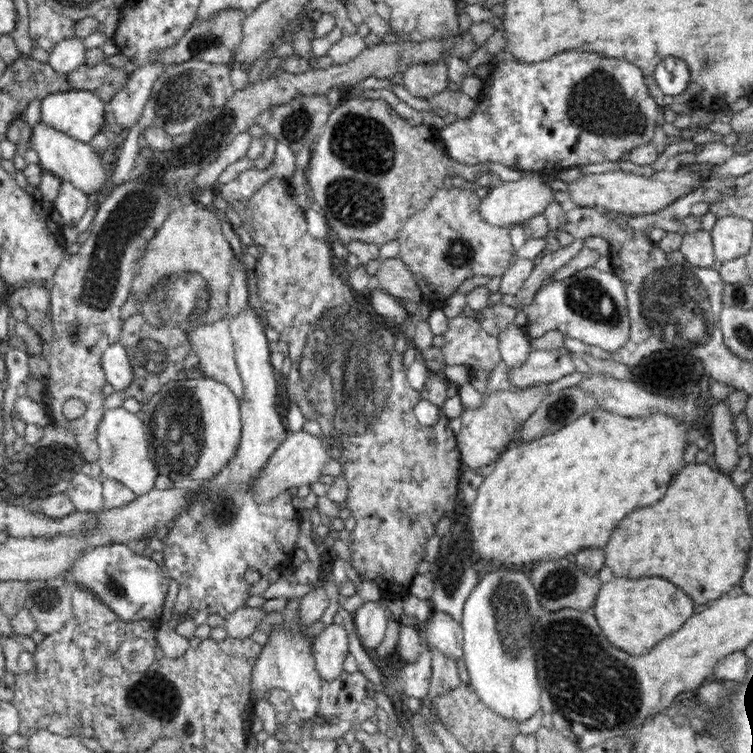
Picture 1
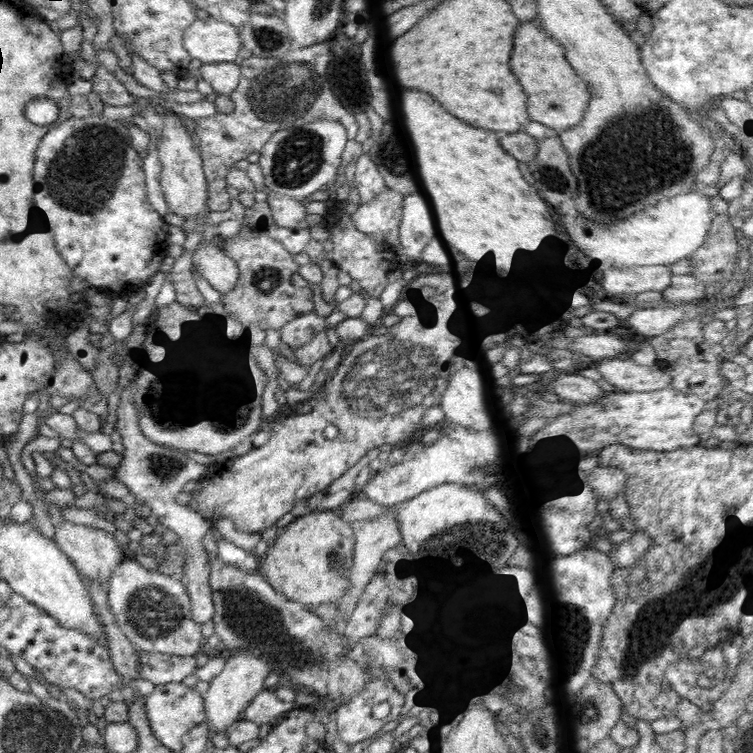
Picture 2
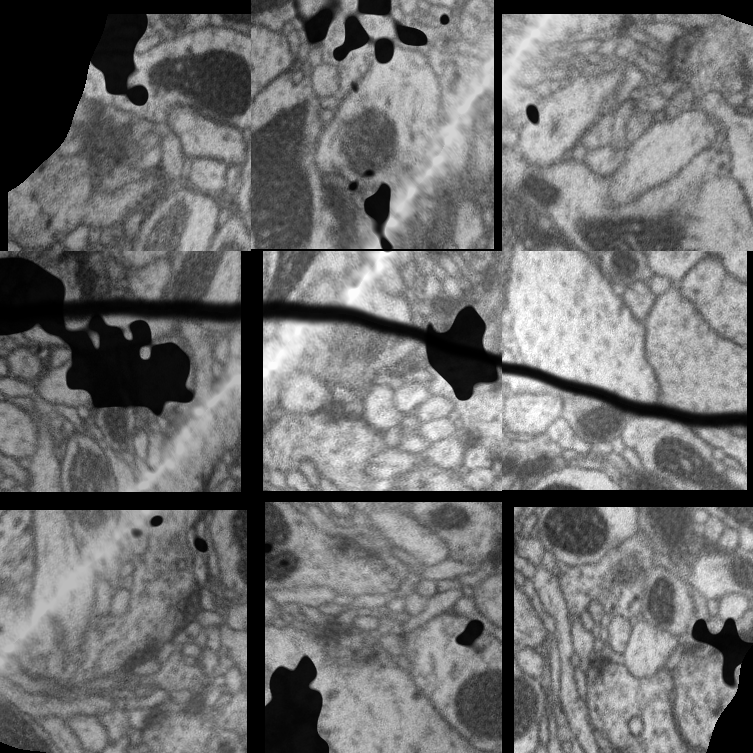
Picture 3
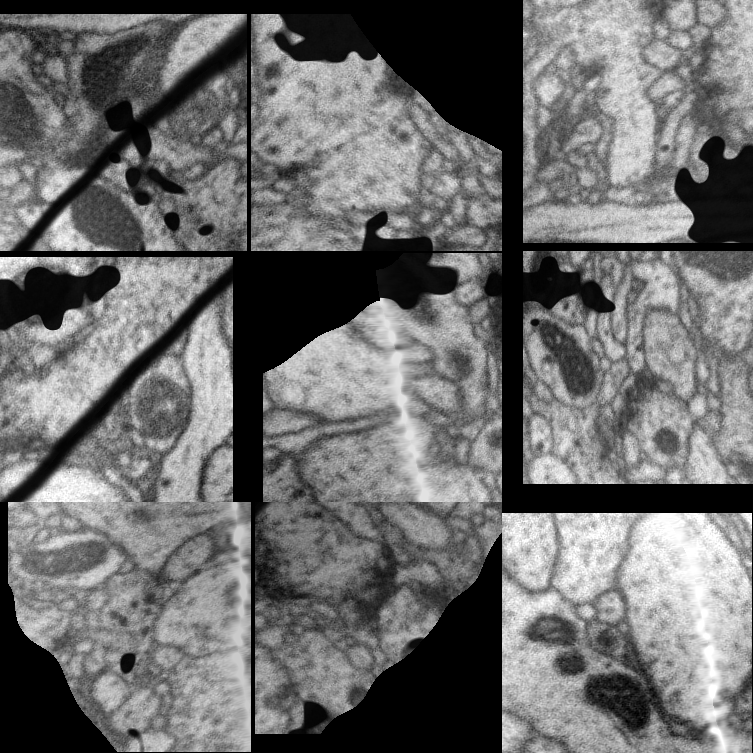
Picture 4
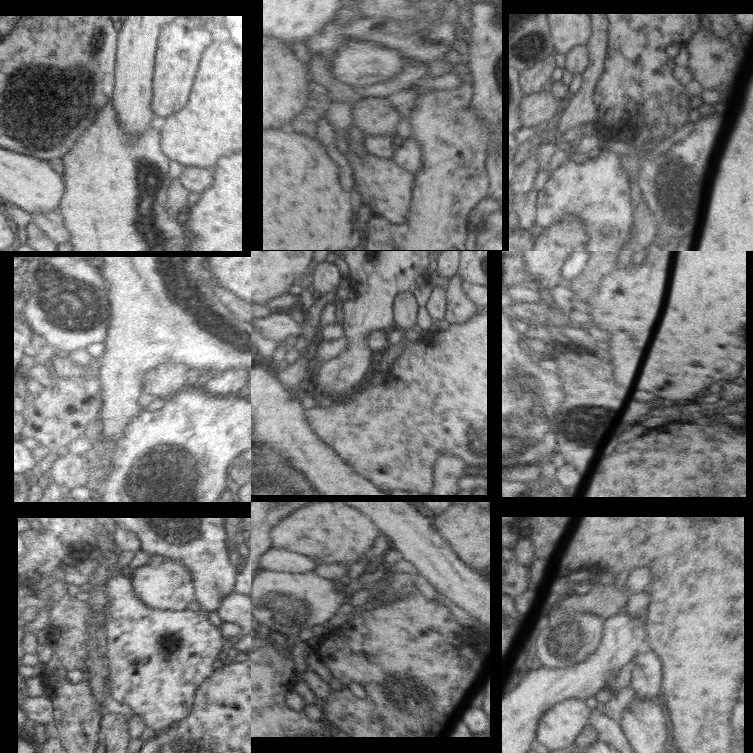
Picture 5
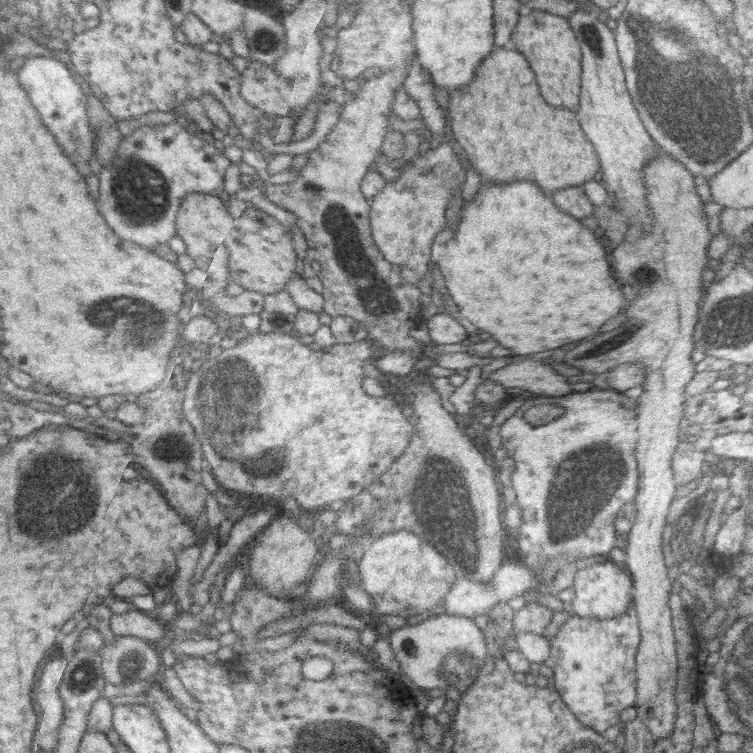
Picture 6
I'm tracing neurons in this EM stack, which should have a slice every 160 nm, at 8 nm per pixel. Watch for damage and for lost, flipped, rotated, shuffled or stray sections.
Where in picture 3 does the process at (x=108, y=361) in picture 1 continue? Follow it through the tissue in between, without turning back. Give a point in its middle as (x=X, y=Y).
(x=150, y=285)

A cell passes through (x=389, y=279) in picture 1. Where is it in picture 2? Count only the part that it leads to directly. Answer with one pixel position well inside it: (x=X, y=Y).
(x=300, y=330)

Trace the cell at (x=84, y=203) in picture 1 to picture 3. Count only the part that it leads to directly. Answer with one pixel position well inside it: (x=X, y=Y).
(x=24, y=365)

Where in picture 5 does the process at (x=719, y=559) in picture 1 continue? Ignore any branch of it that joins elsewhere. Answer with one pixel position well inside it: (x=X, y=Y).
(x=236, y=100)

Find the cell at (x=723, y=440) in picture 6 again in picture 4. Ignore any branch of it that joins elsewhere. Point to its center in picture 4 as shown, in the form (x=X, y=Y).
(x=110, y=689)

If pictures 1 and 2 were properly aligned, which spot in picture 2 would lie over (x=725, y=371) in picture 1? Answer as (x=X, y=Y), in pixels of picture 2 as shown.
(x=350, y=35)

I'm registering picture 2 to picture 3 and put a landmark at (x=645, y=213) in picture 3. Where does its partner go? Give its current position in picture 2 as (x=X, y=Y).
(x=633, y=205)

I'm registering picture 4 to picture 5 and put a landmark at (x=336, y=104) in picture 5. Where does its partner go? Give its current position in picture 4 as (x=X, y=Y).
(x=459, y=443)

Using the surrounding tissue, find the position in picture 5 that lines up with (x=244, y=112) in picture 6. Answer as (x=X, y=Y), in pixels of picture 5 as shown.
(x=533, y=135)

